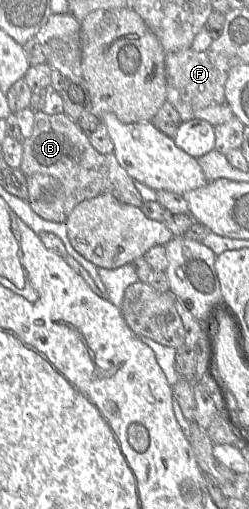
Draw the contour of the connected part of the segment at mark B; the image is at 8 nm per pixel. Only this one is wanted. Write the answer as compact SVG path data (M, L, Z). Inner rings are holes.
M36 111L32 134L22 140L23 154L20 170L27 176L44 173L56 178L65 192L64 212L68 216L83 200L110 194L120 202L141 207L144 200L114 153L102 154L90 143L89 137L64 112L49 115Z

